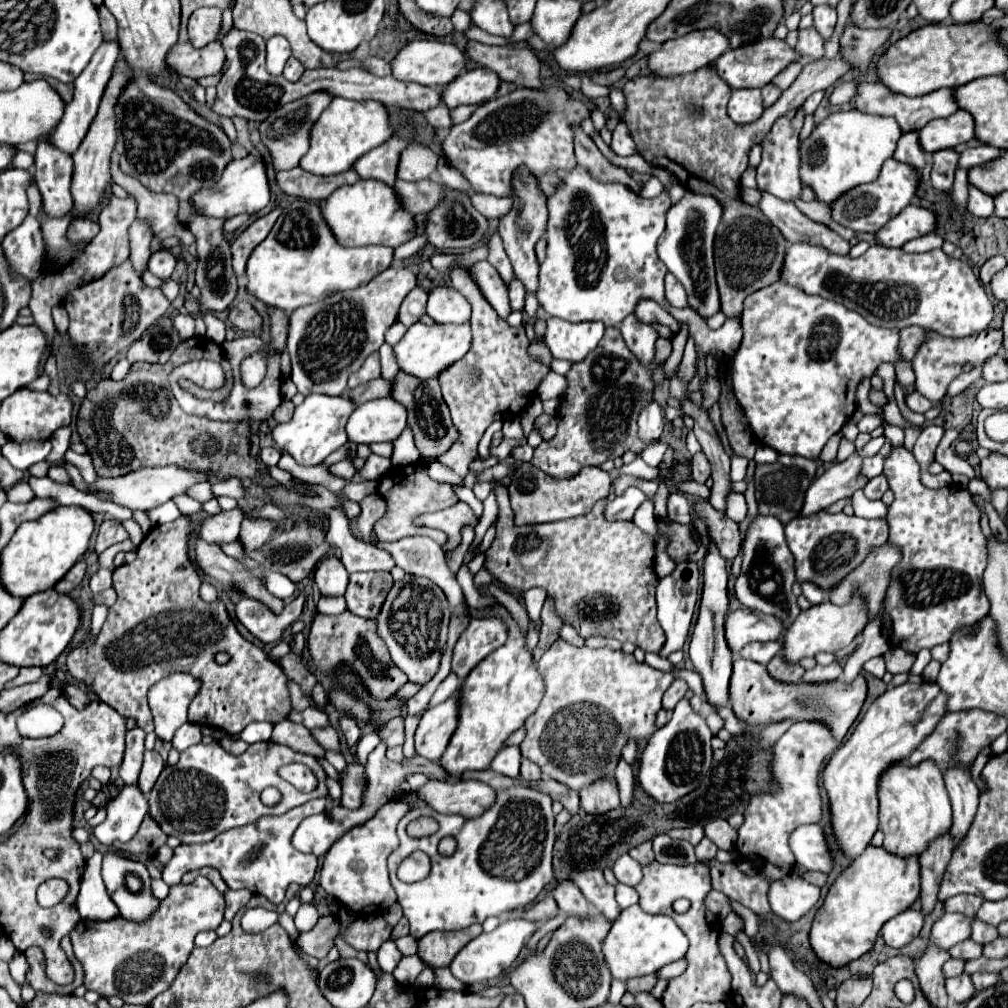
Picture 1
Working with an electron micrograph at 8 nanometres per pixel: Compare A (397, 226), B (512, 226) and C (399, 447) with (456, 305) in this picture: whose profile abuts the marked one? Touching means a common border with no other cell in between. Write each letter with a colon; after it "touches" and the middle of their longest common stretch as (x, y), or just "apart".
A: apart
B: apart
C: apart

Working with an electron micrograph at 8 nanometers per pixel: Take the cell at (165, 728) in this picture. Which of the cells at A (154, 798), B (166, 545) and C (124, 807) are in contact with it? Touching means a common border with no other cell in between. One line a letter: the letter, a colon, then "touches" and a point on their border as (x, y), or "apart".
A: apart
B: touches (162, 678)
C: apart

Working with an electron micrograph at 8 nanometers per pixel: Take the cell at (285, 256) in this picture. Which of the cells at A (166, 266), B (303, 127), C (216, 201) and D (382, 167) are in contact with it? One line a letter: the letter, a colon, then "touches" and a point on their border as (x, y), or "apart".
A: apart
B: apart
C: apart
D: apart

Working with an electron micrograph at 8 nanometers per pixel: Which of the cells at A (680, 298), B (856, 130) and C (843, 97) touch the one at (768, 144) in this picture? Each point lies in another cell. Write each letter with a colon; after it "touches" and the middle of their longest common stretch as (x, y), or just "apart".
A: apart
B: touches (799, 164)
C: apart

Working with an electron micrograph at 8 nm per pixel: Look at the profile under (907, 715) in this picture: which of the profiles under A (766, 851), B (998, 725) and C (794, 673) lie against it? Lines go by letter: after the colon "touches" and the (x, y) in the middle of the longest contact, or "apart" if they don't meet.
A: touches (826, 760)
B: touches (927, 736)
C: apart

